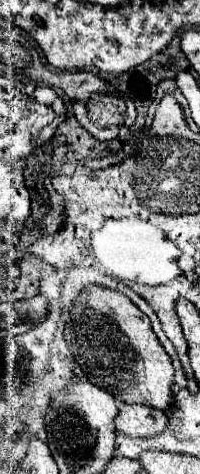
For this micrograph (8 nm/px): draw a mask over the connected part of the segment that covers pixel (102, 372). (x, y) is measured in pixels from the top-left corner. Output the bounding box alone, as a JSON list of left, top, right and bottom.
[64,286,174,412]

